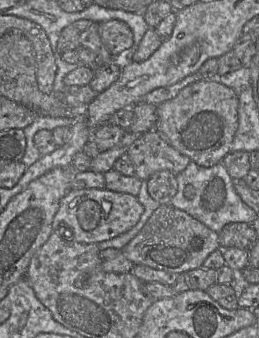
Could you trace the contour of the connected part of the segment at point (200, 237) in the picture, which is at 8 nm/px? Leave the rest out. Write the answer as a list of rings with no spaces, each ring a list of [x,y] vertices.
[[[161,204],[140,232],[121,250],[134,265],[145,265],[171,273],[202,267],[205,259],[220,248],[218,233],[171,204]]]

